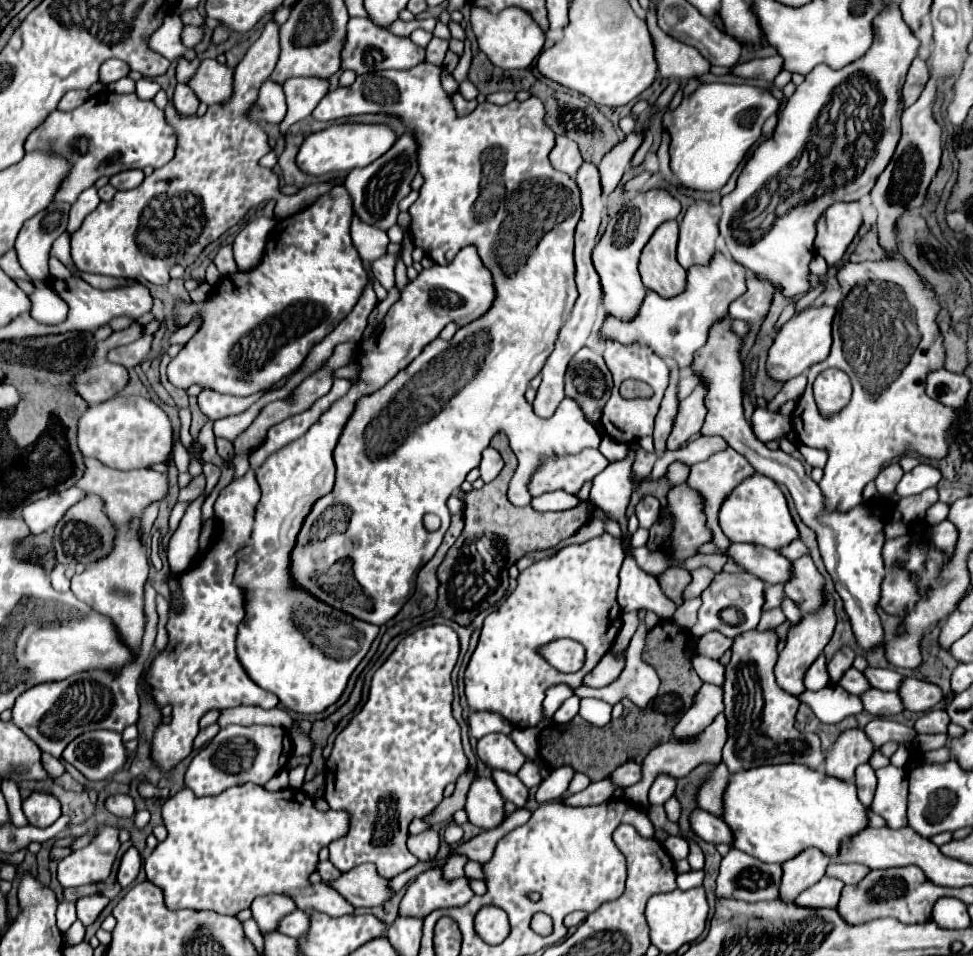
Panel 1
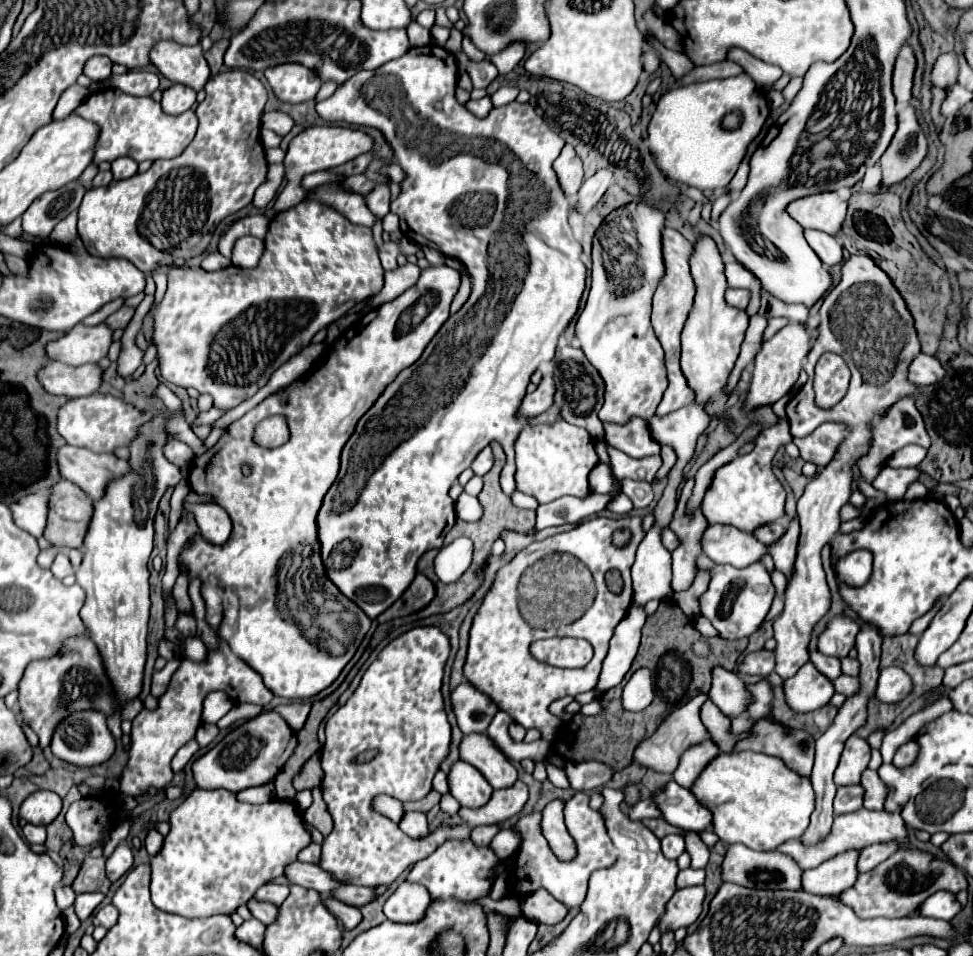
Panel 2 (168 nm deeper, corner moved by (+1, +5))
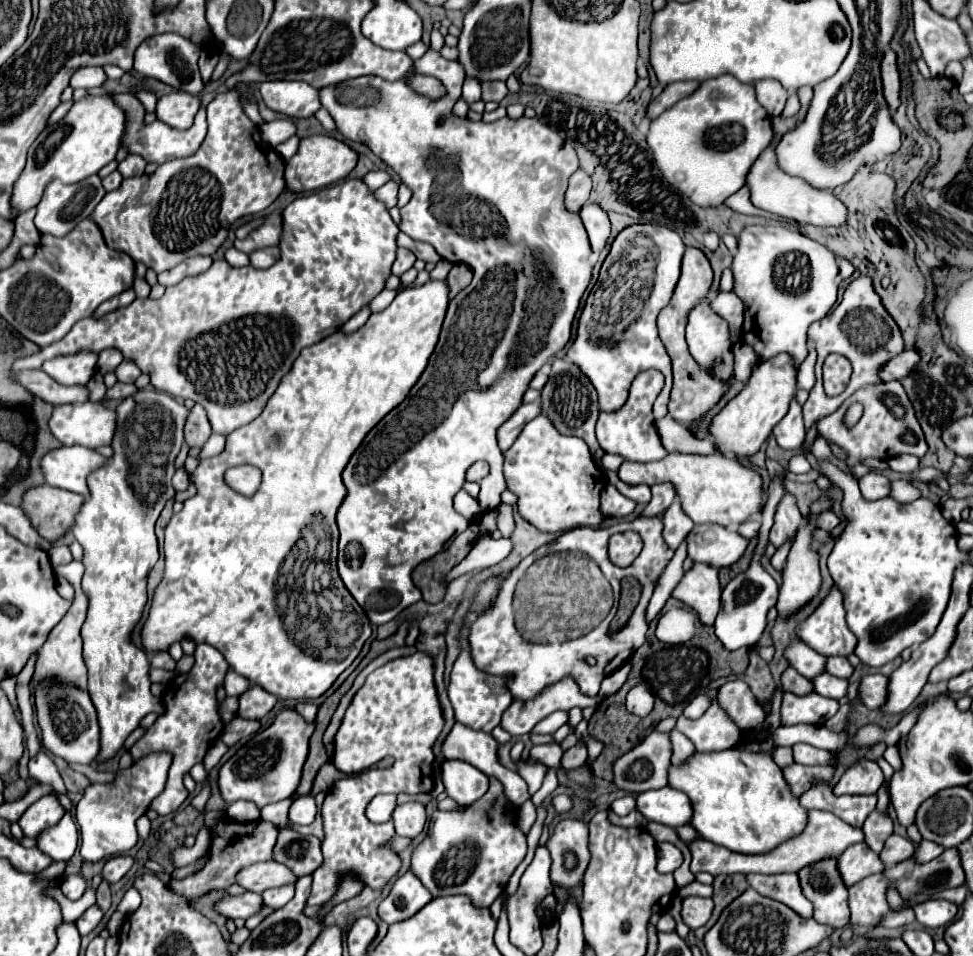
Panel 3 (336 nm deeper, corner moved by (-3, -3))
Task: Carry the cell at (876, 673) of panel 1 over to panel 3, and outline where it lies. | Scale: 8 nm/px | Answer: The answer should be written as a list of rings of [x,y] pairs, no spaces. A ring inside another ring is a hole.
[[[827,657],[825,671],[831,673],[831,675],[835,675],[835,677],[847,679],[853,673],[853,667],[849,665],[849,661],[845,657]]]

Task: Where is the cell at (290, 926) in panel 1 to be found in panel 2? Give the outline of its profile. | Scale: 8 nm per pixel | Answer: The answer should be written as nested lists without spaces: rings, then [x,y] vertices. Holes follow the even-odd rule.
[[[251,899],[247,905],[249,905],[253,917],[259,919],[261,923],[271,925],[271,923],[277,921],[277,915],[279,915],[279,907],[277,905],[273,905],[273,903],[261,903],[261,901],[255,901],[255,899]]]

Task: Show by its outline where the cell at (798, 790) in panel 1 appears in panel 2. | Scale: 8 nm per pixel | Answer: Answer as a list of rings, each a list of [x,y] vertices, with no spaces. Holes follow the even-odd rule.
[[[753,751],[721,753],[701,773],[701,779],[697,779],[691,793],[713,813],[713,831],[723,843],[743,843],[753,851],[773,851],[789,839],[799,839],[809,827],[809,817],[815,811],[815,791],[811,785],[811,777],[799,775],[797,771],[787,767],[783,759]]]

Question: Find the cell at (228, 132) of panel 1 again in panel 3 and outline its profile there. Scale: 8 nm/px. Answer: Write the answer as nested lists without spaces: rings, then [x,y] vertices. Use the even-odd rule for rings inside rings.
[[[227,91],[217,95],[207,105],[207,123],[209,131],[197,153],[185,159],[163,163],[153,175],[123,179],[121,187],[107,193],[91,215],[93,219],[97,219],[97,225],[101,227],[109,247],[129,253],[135,261],[143,261],[157,273],[173,269],[183,259],[193,255],[213,255],[227,239],[229,225],[233,221],[267,209],[285,189],[285,161],[267,143],[263,149],[257,125],[251,123],[241,109],[239,93]]]

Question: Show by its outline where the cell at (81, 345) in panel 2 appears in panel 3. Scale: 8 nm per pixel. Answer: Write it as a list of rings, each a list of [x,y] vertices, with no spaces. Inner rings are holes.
[[[81,351],[77,355],[57,357],[43,363],[43,371],[61,385],[85,385],[95,373],[97,353]]]

